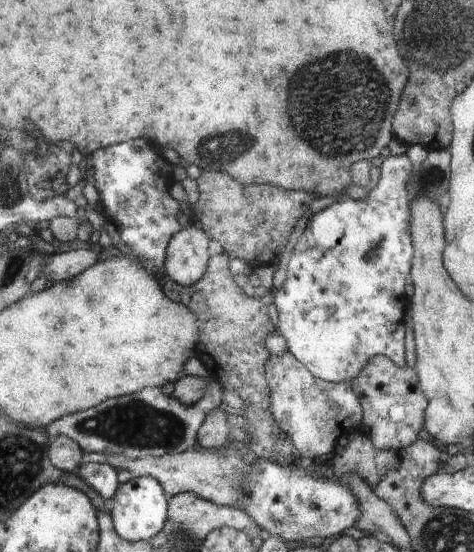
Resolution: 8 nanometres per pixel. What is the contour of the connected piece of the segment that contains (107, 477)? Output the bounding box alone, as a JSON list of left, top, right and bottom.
[80,463,122,501]

